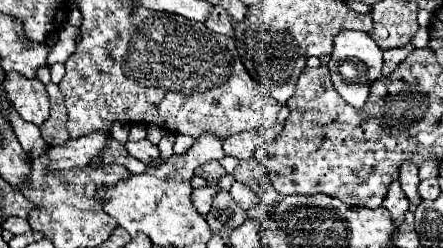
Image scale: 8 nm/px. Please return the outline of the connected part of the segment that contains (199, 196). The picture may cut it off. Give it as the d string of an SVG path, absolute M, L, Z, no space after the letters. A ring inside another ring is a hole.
M206 185L206 187L194 189L192 201L194 201L194 207L198 209L198 213L206 215L210 211L210 205L212 205L212 199L216 197L216 193L218 193L218 185Z

